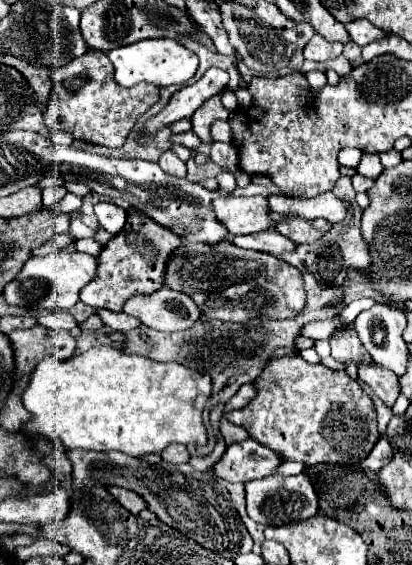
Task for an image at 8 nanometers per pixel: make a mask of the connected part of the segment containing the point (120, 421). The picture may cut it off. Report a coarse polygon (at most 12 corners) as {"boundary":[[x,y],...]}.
{"boundary":[[93,346],[31,372],[29,438],[205,444],[211,378]]}

